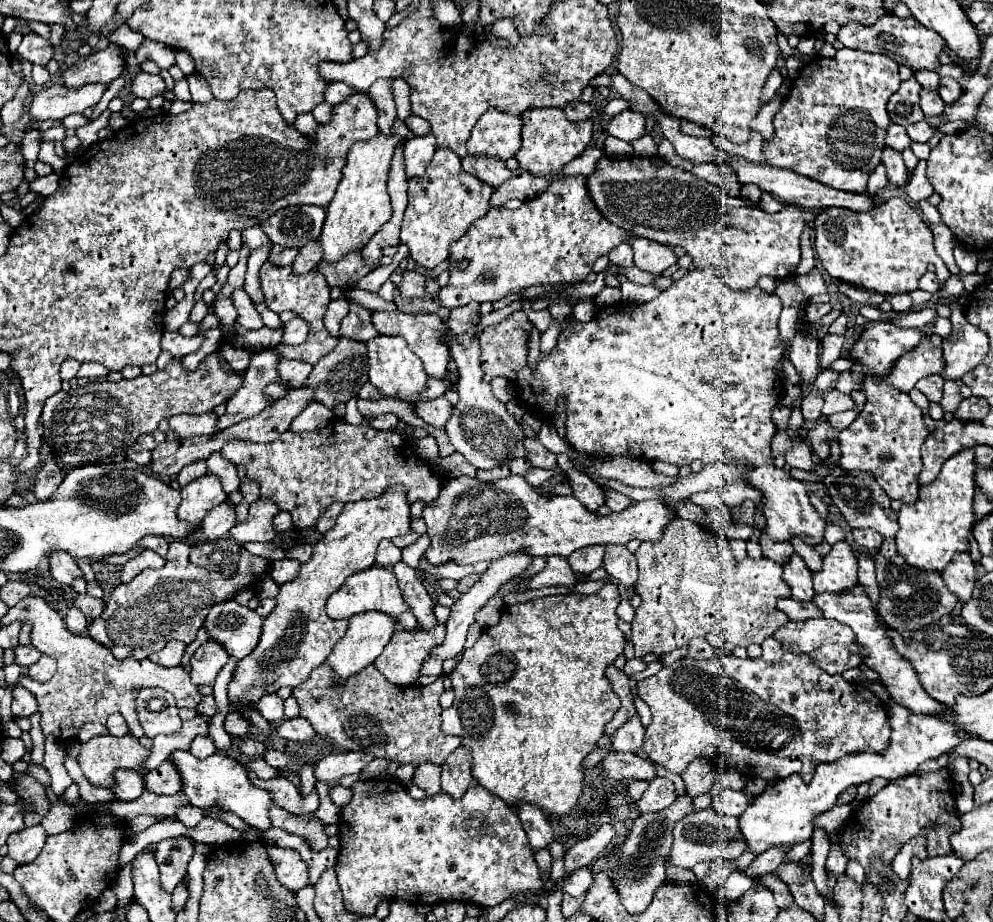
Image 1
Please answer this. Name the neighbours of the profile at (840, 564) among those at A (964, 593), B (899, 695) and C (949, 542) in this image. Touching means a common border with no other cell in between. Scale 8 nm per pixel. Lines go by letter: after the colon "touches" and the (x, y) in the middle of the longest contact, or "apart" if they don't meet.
A: apart
B: touches (836, 592)
C: apart

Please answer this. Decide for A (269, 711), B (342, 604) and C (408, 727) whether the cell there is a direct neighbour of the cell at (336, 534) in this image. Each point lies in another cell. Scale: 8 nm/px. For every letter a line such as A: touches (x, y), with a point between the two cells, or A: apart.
A: touches (262, 697)
B: touches (338, 589)
C: touches (308, 676)

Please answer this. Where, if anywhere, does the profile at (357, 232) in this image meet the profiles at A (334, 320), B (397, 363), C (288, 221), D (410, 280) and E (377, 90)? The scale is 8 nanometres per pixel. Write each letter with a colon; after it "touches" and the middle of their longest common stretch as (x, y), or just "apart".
A: apart
B: apart
C: touches (321, 224)
D: apart
E: touches (392, 130)

